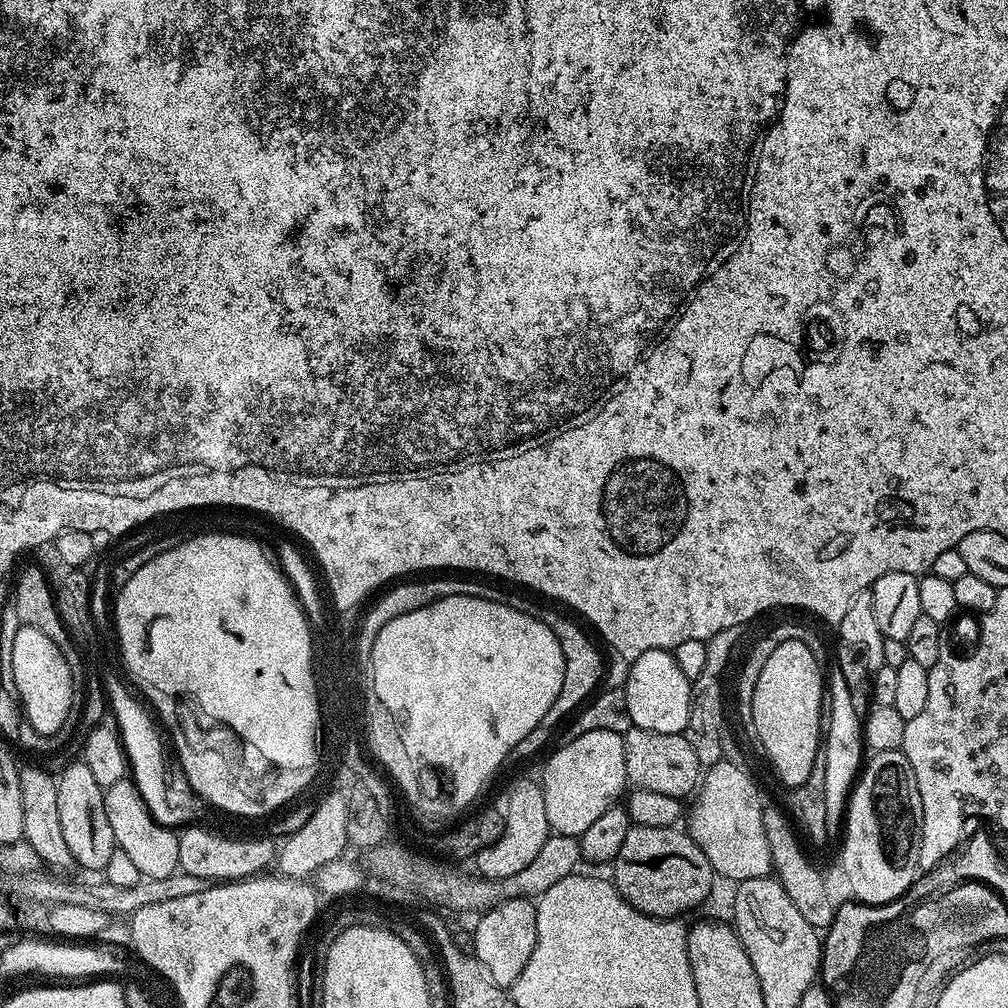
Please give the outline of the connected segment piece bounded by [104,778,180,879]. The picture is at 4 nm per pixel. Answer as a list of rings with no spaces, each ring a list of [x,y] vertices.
[[[125,778],[114,782],[114,786],[106,789],[104,801],[106,818],[110,818],[110,828],[114,830],[119,851],[130,854],[130,862],[138,866],[141,877],[164,879],[168,875],[174,875],[180,867],[178,858],[180,837],[167,823],[160,823],[152,816],[134,780]]]

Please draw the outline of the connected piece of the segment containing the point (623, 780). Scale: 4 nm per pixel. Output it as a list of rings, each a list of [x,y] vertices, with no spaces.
[[[590,730],[590,734],[582,734],[561,745],[544,768],[542,787],[546,798],[546,818],[553,833],[579,838],[625,795],[624,784],[627,785],[629,779],[624,738],[621,733],[610,730]]]

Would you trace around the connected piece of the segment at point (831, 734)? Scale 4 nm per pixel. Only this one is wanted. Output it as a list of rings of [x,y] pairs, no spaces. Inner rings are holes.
[[[838,670],[830,676],[830,711],[826,716],[826,739],[822,744],[822,763],[826,770],[826,814],[829,825],[843,821],[846,816],[846,805],[854,787],[854,781],[862,768],[862,716],[857,704],[852,700],[850,686]]]

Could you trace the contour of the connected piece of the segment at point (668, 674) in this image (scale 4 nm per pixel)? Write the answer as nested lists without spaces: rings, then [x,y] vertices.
[[[669,649],[646,650],[631,661],[628,681],[622,684],[628,713],[635,727],[654,730],[654,734],[681,734],[687,729],[692,709],[693,681],[682,674],[675,655]]]

